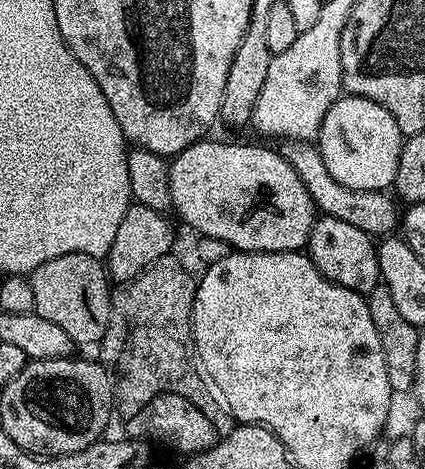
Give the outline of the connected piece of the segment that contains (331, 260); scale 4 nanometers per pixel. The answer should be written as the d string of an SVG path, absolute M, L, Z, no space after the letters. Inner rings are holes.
M320 216L312 225L306 253L322 276L334 284L367 296L381 281L376 248L377 243L366 232L362 232L362 228L354 228L354 224L346 224L346 220Z

